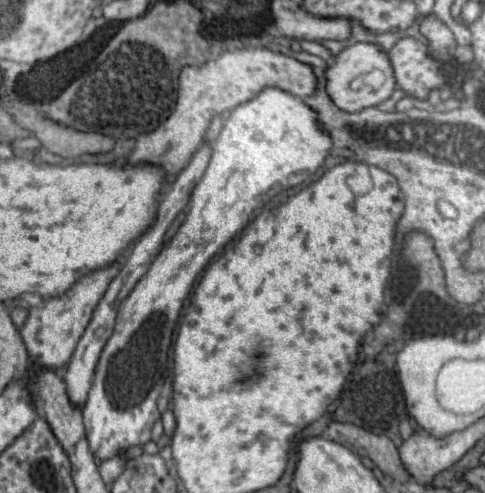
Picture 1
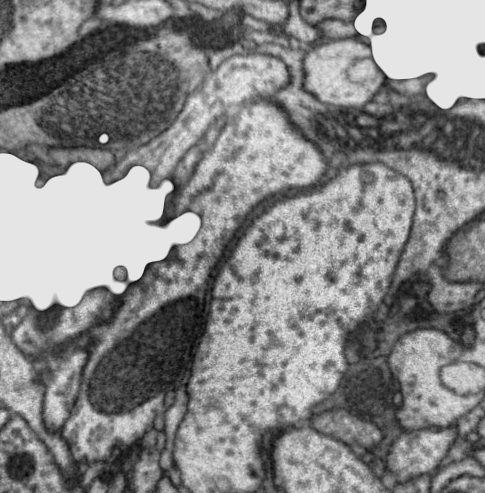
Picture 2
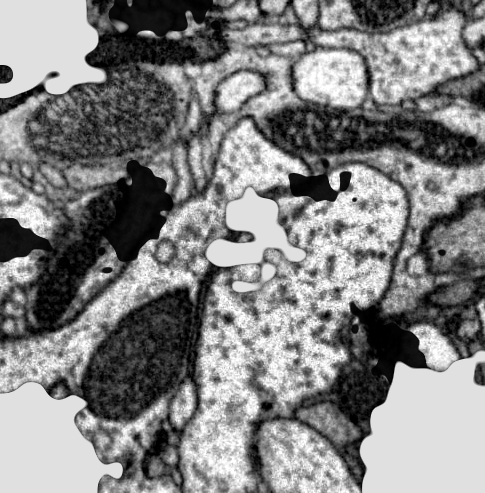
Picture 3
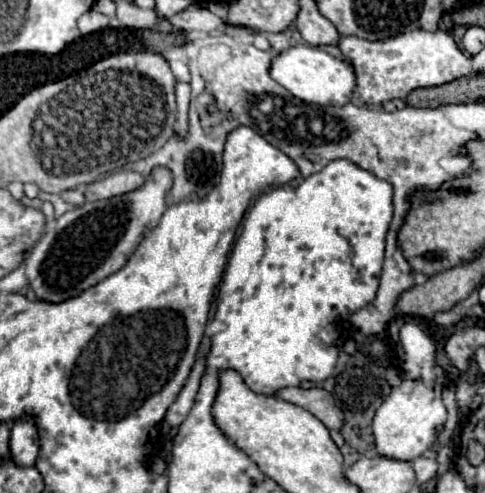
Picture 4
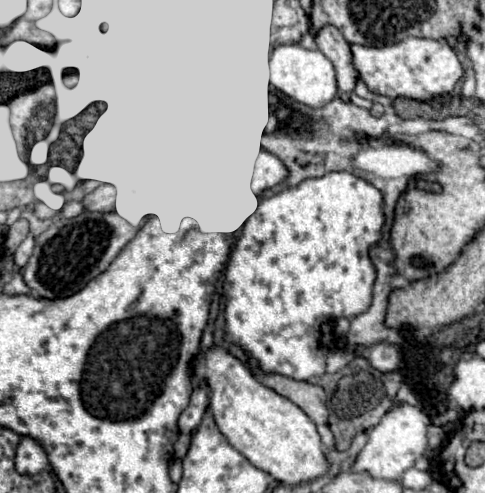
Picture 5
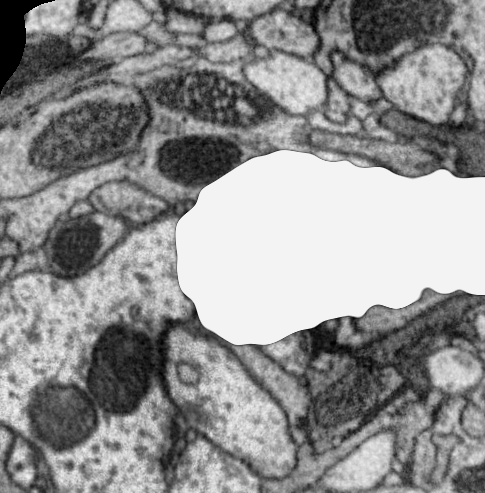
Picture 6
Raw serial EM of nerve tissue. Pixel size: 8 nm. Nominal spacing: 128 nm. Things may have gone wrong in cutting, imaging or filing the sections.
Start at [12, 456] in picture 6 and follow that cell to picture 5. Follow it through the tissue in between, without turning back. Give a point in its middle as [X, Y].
[32, 459]

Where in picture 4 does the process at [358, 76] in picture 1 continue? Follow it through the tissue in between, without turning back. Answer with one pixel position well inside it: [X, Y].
[313, 75]

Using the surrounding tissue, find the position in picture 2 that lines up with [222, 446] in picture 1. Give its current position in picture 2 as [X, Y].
[223, 442]

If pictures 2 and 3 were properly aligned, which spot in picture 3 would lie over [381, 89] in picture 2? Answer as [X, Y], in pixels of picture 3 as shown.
[379, 94]

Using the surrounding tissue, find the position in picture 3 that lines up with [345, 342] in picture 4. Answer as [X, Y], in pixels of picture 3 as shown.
[347, 346]

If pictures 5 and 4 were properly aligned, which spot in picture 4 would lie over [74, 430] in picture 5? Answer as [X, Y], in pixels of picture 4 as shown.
[57, 426]

